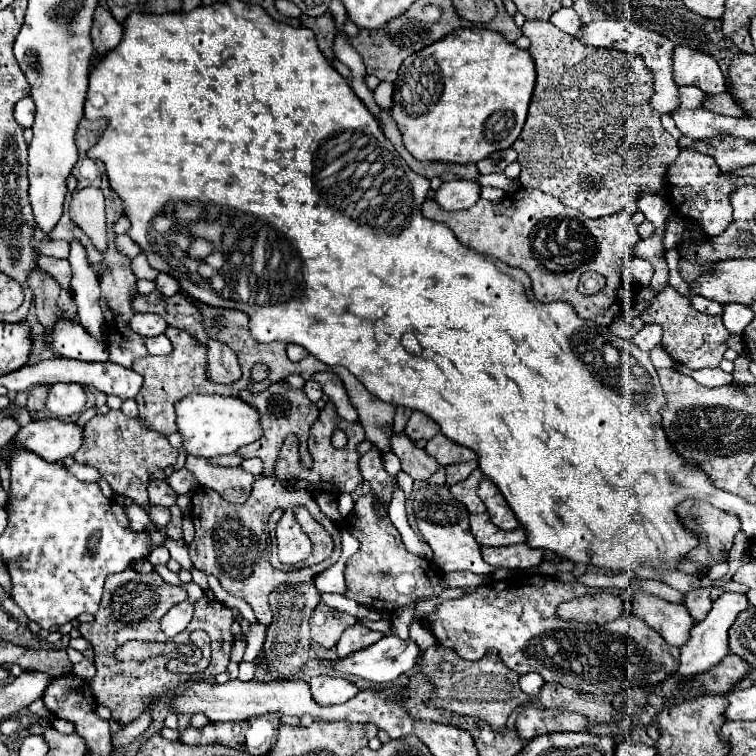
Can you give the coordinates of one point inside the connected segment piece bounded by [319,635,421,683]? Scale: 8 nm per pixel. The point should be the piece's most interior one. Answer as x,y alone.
382,662

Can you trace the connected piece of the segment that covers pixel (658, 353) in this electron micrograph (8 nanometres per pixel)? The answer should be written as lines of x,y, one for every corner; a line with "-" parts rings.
655,347
653,351
651,351
651,361
653,361
653,365
655,365
655,369
665,369
665,367
673,367
673,361
671,361
671,357
661,349
661,347

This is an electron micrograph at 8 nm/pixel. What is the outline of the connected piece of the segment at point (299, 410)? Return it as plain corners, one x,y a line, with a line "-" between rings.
277,383
277,385
271,385
267,391
263,393
249,393
249,391
243,391
239,393
239,397
249,403
251,407
255,407
261,415
261,429
263,429
263,435
251,443
251,445
245,445
243,449
237,451
237,455
241,459
247,459
247,457
259,457
263,461
263,475
269,475
273,477
275,475
275,463
277,463
277,457
279,457
279,451
281,451
281,445
285,441
287,435
295,435
299,437
299,443
301,445
307,445
307,437
309,437
309,429
311,425
315,423
315,419
319,417
319,409
315,403
311,403
307,399
307,395
303,393
303,389
293,389
289,383

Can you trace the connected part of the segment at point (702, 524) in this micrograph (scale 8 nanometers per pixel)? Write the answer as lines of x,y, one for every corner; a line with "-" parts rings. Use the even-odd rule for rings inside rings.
689,499
677,507
677,513
681,515
685,529
691,529
701,537
699,549
695,547
693,551
689,551
687,559
699,563
707,561
707,565
725,561
733,545
733,537
741,529
739,519
725,519
725,511
719,511
709,503
697,503

